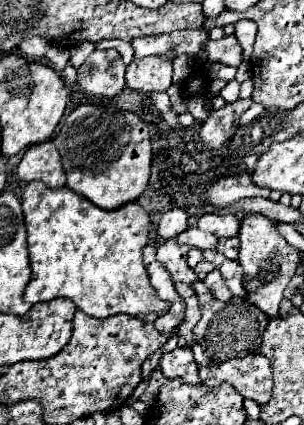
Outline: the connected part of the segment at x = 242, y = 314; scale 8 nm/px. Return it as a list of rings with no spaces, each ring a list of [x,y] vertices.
[[[197,281],[193,285],[199,305],[201,305],[201,319],[197,323],[197,327],[193,329],[193,339],[203,347],[205,355],[213,361],[227,361],[231,357],[247,357],[251,353],[255,353],[261,345],[261,337],[263,331],[267,327],[269,317],[257,309],[255,305],[251,305],[251,301],[241,299],[241,297],[233,297],[227,303],[217,301],[213,297],[213,293],[203,285],[203,281]]]

